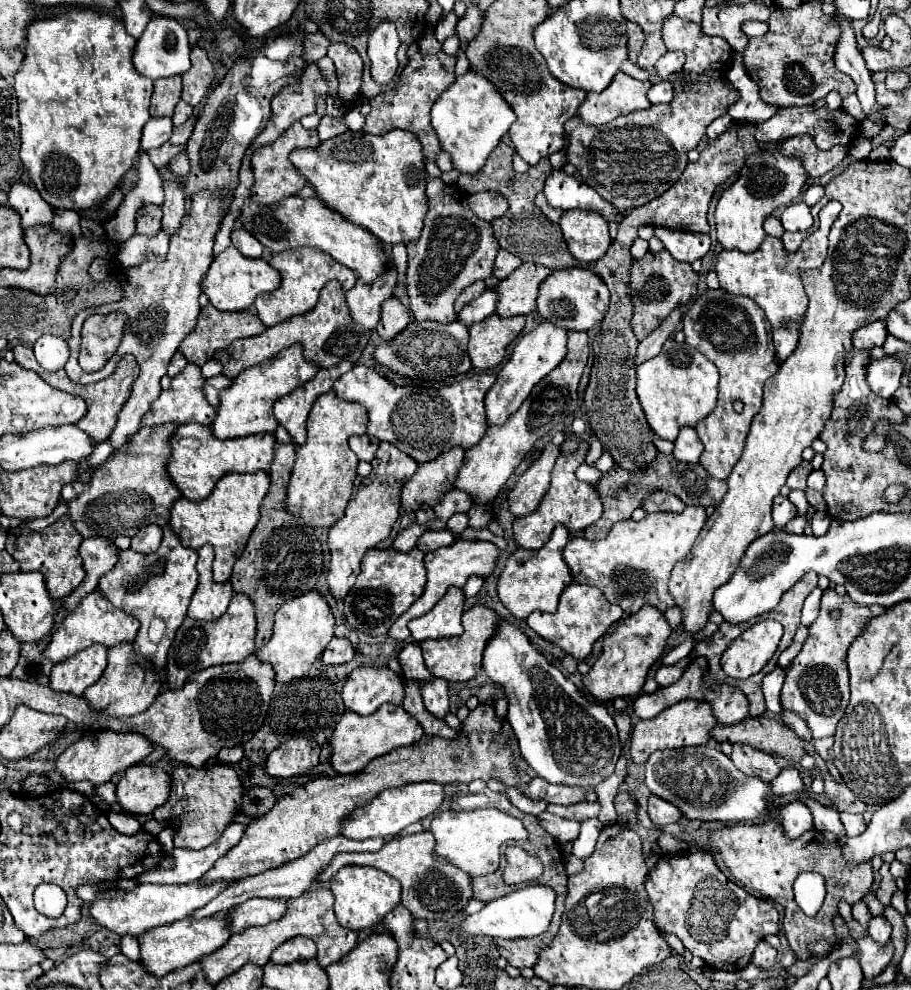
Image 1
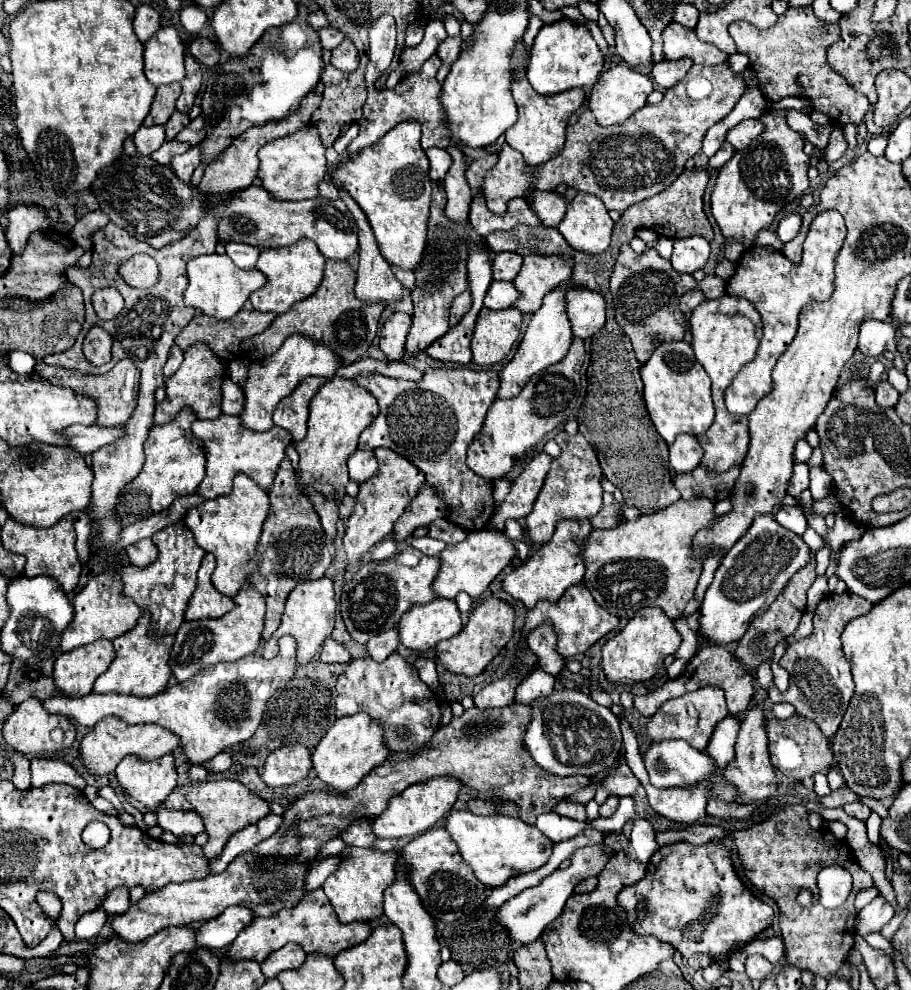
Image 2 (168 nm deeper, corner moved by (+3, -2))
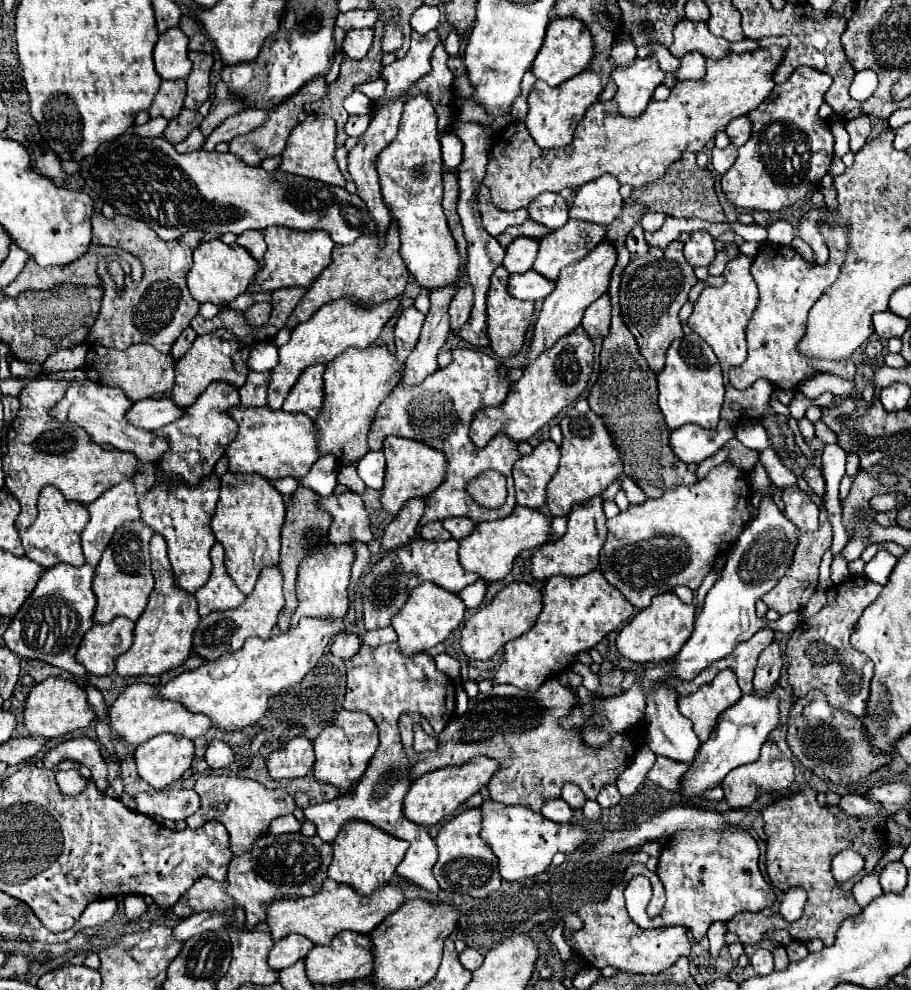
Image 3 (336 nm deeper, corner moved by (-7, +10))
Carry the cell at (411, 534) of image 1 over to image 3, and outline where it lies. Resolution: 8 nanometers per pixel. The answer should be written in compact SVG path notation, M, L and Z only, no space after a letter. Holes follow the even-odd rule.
M346 492L340 496L330 494L328 498L320 498L320 508L332 514L332 526L328 532L332 544L344 544L352 540L360 542L374 540L369 516L358 494L354 492Z

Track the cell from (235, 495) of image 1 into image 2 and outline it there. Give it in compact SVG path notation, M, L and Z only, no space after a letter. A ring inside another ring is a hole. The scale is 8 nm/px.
M240 474L234 480L234 488L226 496L218 496L200 504L200 508L192 508L188 516L184 516L186 526L192 530L196 542L206 552L216 556L216 570L212 574L212 584L218 592L226 596L236 596L238 590L248 582L248 576L256 570L256 546L262 534L262 524L268 518L270 500L268 494L252 482L252 478Z

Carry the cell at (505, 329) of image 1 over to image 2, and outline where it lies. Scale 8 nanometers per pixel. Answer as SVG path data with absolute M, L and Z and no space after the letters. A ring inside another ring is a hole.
M482 308L472 336L472 362L478 366L492 366L504 360L520 334L520 322L522 312L518 308Z

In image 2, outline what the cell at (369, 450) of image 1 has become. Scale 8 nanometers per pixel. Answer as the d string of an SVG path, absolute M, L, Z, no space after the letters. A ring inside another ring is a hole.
M356 450L352 458L348 460L350 480L356 484L364 484L368 478L372 478L378 470L376 456L370 450Z

